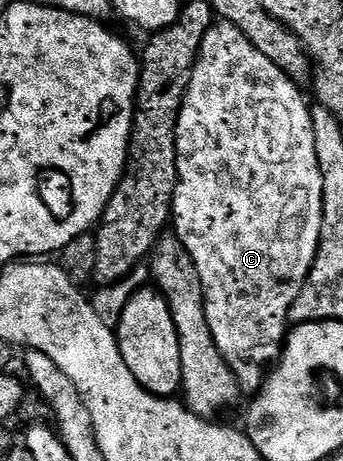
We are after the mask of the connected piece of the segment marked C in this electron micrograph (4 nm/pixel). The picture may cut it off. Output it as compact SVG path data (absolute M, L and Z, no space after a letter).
M216 22L206 34L206 38L202 38L200 53L192 71L188 93L184 96L184 105L176 127L176 161L180 182L176 185L176 193L172 196L170 224L174 229L174 235L180 239L198 270L198 278L202 282L204 291L204 309L210 326L210 334L222 358L226 358L230 370L236 375L240 391L244 394L259 392L274 362L279 360L284 341L290 331L288 319L290 308L294 306L310 274L320 245L322 214L324 213L324 183L316 153L318 129L314 123L313 109L308 109L308 104L300 92L303 92L301 85L295 84L287 74L280 72L278 66L274 66L274 62L270 62L270 58L263 56L254 47L254 42L250 42L250 38L246 38L246 34L238 30L238 26L227 22Z

